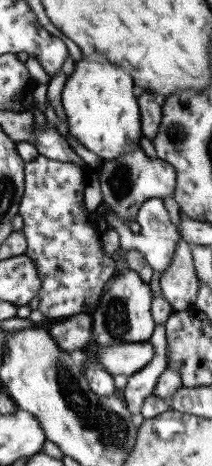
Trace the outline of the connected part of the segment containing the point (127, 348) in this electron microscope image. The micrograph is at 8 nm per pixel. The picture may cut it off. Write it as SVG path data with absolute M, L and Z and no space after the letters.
M92 336L82 349L85 353L85 359L86 352L89 352L89 350L95 352L95 360L97 360L97 362L101 364L101 367L112 376L123 374L128 377L134 374L138 369L144 368L146 363L154 356L152 345L148 341L116 343L115 345L101 347L99 344L96 344Z

